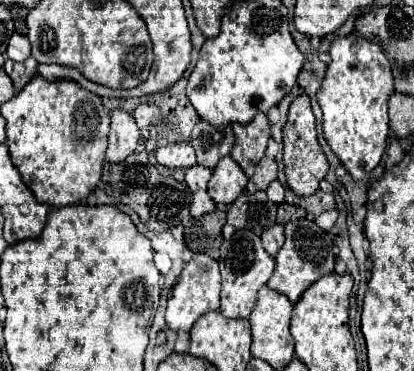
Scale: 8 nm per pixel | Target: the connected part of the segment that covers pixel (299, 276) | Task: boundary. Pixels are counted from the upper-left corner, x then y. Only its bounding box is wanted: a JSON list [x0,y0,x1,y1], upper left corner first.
[267,218,335,302]

